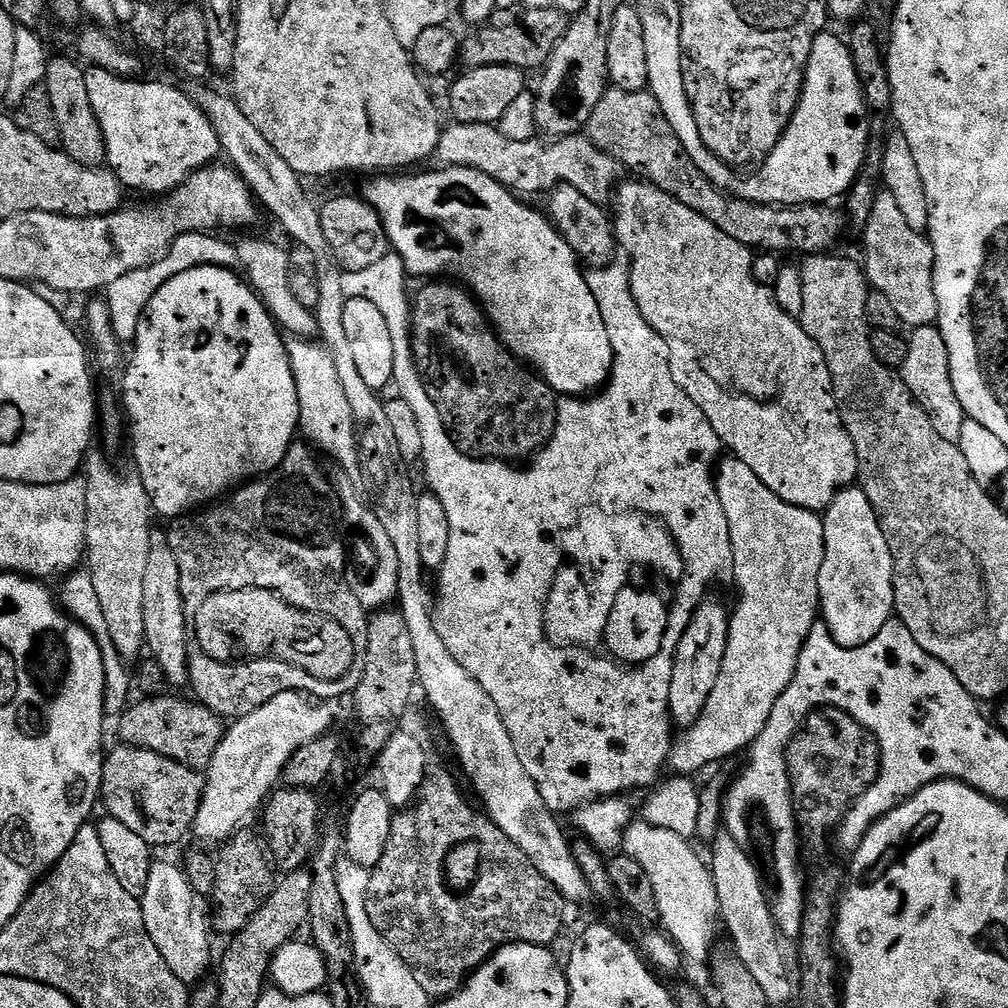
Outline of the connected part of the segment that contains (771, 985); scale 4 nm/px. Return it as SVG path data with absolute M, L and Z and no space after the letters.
M721 834L712 844L710 867L714 886L718 890L722 928L732 939L734 955L740 959L742 966L746 966L746 970L750 970L754 982L762 986L762 994L766 994L769 1005L788 1004L791 1000L793 1003L794 980L788 977L788 964L784 961L784 948L780 945L780 929L772 917L770 896L764 893L760 872L744 851L741 844L727 834Z

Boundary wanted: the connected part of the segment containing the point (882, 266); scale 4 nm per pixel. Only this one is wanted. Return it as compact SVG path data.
M886 190L877 191L874 210L870 210L870 218L862 226L862 232L862 267L869 285L875 291L886 294L905 329L935 325L940 315L938 298L934 294L934 250L925 233L907 224L902 210L898 210L898 202L894 202L894 194Z

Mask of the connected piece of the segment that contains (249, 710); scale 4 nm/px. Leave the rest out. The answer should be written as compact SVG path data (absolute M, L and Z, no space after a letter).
M293 443L283 462L267 476L259 477L235 489L231 495L213 503L207 510L173 519L172 528L167 529L168 545L174 550L174 556L178 561L182 590L185 594L200 592L199 594L204 596L213 596L219 592L247 588L270 590L304 612L325 616L338 622L354 642L355 661L342 678L322 680L301 667L272 657L231 662L210 658L199 650L193 651L188 658L188 684L196 691L195 699L228 722L235 722L246 714L254 714L258 706L266 706L270 699L276 698L282 692L302 692L320 702L334 702L336 698L346 694L353 695L362 682L363 671L366 670L370 616L368 610L358 601L355 587L348 582L346 576L346 546L344 536L340 533L342 504L338 499L337 489L332 489L323 466L316 461L317 453L307 443L300 443Z

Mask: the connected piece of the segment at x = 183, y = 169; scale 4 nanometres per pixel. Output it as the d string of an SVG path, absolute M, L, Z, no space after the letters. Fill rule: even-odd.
M91 66L84 68L84 77L86 78L86 90L90 93L90 106L94 106L94 114L102 126L102 134L104 135L106 150L108 151L108 159L106 161L107 167L117 176L117 178L119 178L125 189L132 190L132 188L137 188L140 192L171 194L176 191L179 184L186 183L199 168L209 167L209 165L221 155L218 134L214 134L214 126L210 126L206 114L202 114L202 110L198 105L188 97L187 91L180 89L179 92L172 84L155 84L152 80L144 80L145 78L125 78L123 76L116 76L105 68L93 68Z

